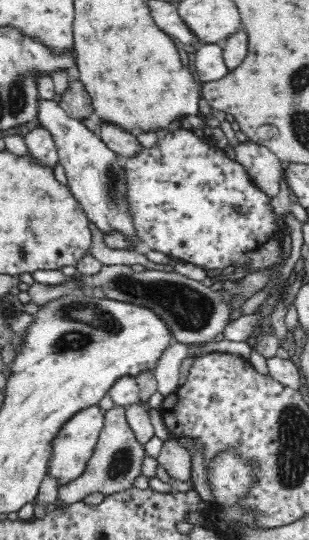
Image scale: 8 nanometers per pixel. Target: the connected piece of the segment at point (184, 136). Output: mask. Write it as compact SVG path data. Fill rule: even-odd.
M184 129L161 134L156 146L123 163L128 173L136 228L148 249L176 256L206 271L246 263L252 263L254 270L263 270L278 263L282 231L272 226L268 198L248 180L238 163L228 159L223 150L210 147L210 143L197 137L194 131Z

